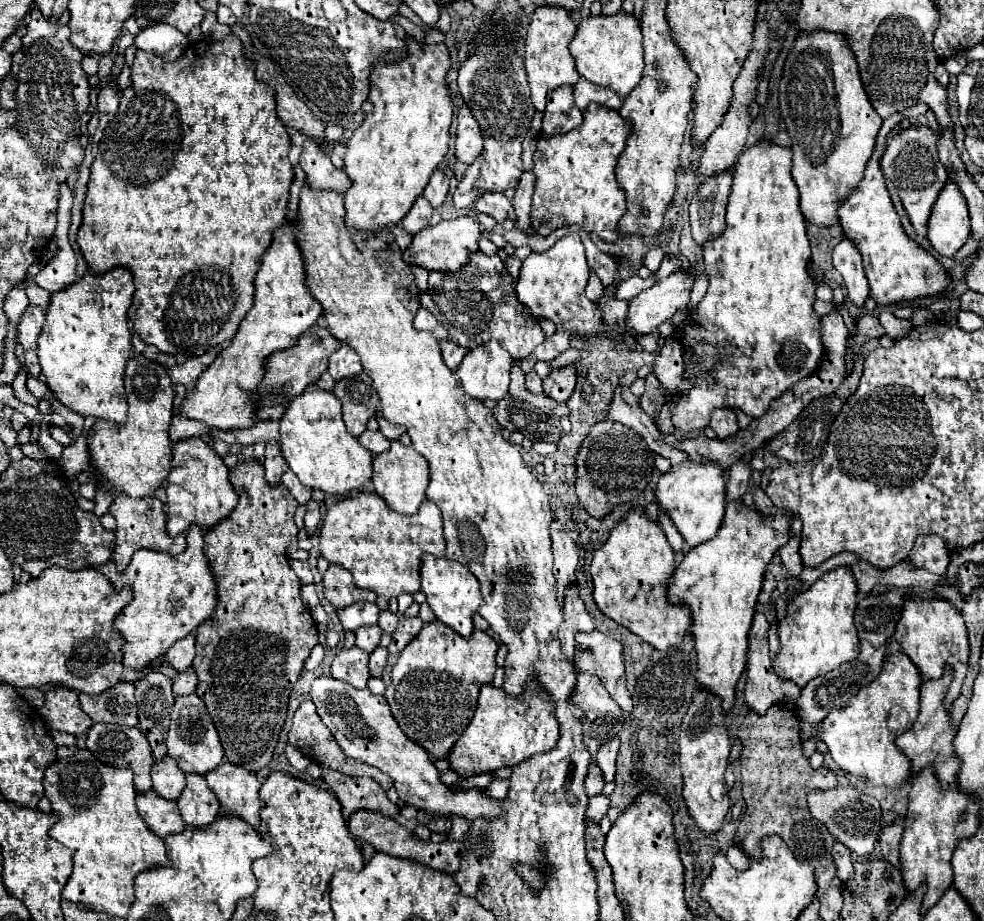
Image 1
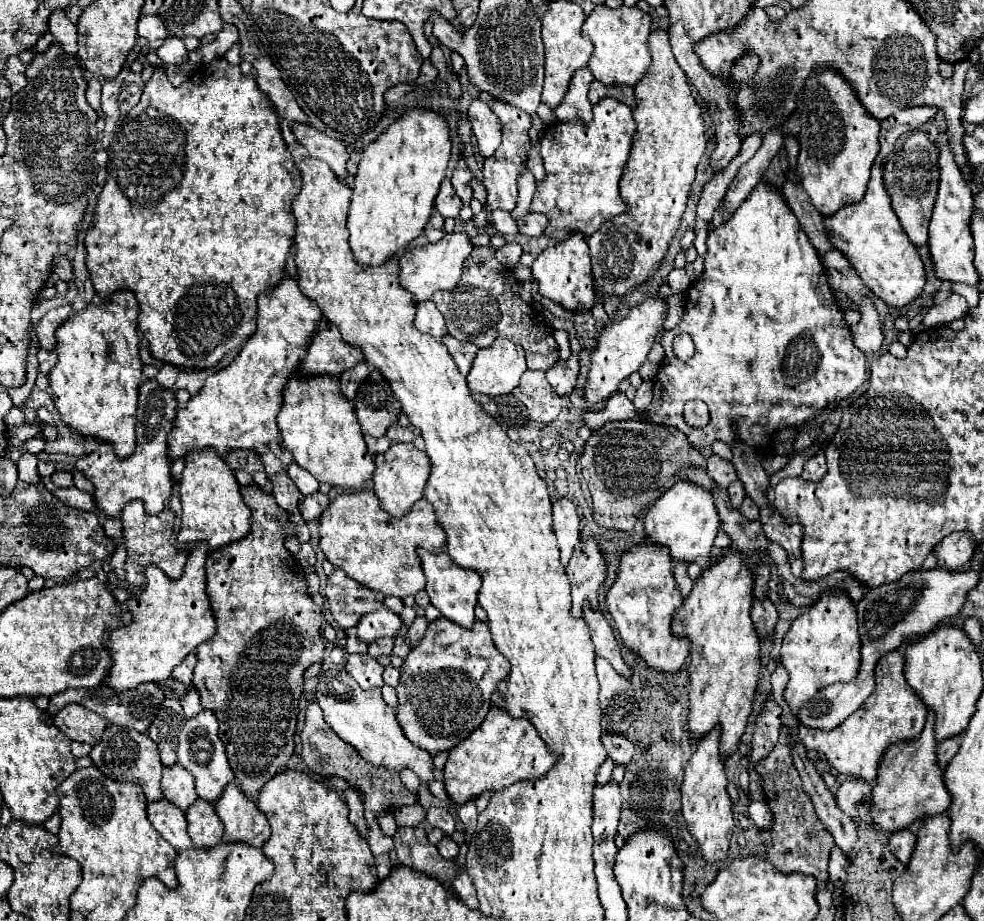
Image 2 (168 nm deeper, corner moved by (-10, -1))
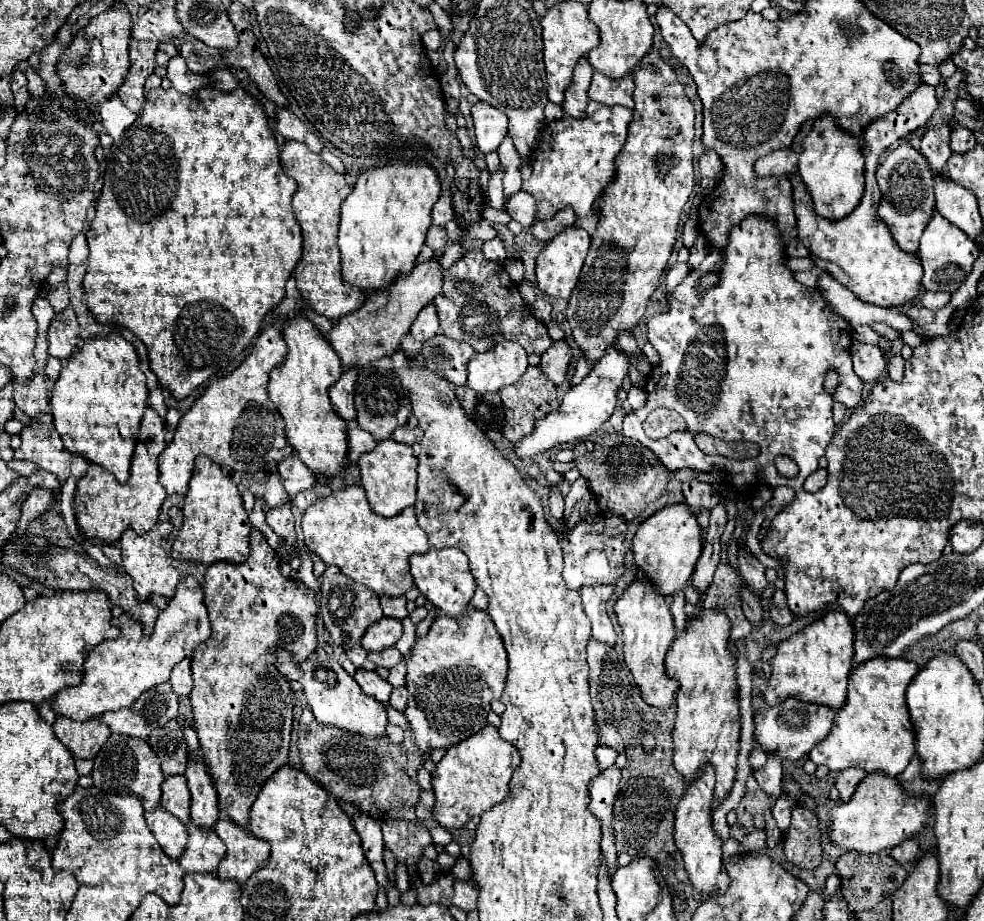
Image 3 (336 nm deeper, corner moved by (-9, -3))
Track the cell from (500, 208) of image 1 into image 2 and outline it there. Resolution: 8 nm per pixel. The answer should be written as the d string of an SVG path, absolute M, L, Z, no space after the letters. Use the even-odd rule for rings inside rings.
M527 213L523 219L517 219L517 225L523 235L539 237L543 233L543 229L547 227L547 217L541 213Z

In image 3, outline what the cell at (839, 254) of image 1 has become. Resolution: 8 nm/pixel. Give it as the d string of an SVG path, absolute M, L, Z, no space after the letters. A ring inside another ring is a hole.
M854 341L850 353L854 361L854 373L864 383L874 383L876 379L880 379L886 369L886 361L876 345L864 345L860 341Z

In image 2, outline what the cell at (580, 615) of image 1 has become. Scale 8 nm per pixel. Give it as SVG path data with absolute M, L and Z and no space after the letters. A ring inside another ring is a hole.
M583 541L579 547L575 547L575 555L571 557L567 565L567 577L571 581L571 615L573 619L581 617L583 603L591 603L591 607L597 607L597 591L601 583L605 581L607 567L605 559L597 547L595 541Z

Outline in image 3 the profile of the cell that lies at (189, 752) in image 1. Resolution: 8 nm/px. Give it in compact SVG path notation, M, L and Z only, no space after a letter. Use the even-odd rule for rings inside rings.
M204 761L188 763L186 779L192 793L192 825L200 829L214 829L218 821L218 795Z

